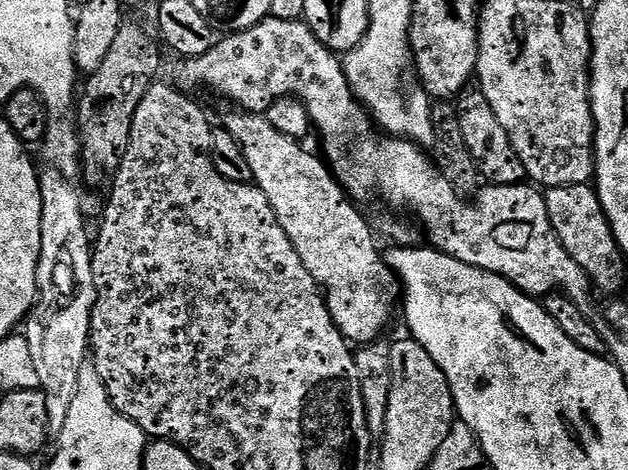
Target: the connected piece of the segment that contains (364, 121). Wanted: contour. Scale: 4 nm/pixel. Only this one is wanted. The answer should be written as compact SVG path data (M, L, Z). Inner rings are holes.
M268 16L262 23L246 31L221 36L201 57L185 57L176 69L174 84L181 91L193 91L205 85L212 93L233 101L235 108L249 113L267 114L268 108L283 97L295 96L308 108L315 132L324 140L327 164L337 183L344 188L349 198L372 197L379 191L388 205L405 209L417 217L419 228L428 232L427 244L433 249L482 271L490 271L511 281L516 289L529 297L543 299L549 293L561 293L571 299L583 313L591 314L594 290L584 269L570 259L566 247L554 235L550 227L550 215L546 211L544 193L528 183L518 185L488 185L475 194L476 205L467 205L451 183L445 179L440 166L414 141L385 135L372 119L372 114L357 101L350 83L344 74L341 58L328 49L308 28L303 20L287 21Z

